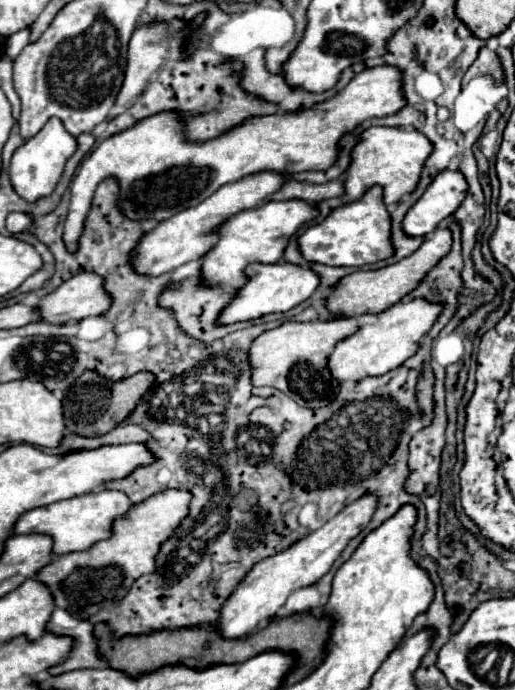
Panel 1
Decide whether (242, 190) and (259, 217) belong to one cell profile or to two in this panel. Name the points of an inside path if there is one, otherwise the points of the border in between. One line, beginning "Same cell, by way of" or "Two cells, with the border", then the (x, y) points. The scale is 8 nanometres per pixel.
Two cells, with the border (228, 220), (232, 216), (237, 216), (240, 212), (244, 212), (244, 210), (257, 208), (257, 205), (261, 205), (261, 203), (267, 200)

